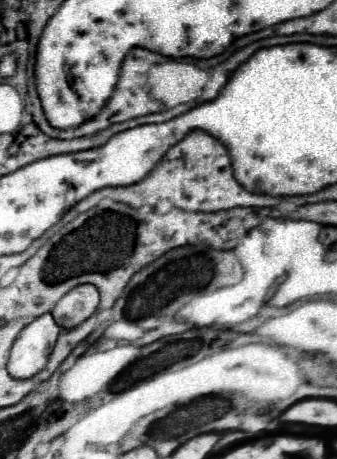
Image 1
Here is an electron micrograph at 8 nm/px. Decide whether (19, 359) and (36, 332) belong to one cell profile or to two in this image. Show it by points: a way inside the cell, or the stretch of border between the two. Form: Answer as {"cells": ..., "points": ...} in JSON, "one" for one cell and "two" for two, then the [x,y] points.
{"cells":"one","points":[[26,355]]}

